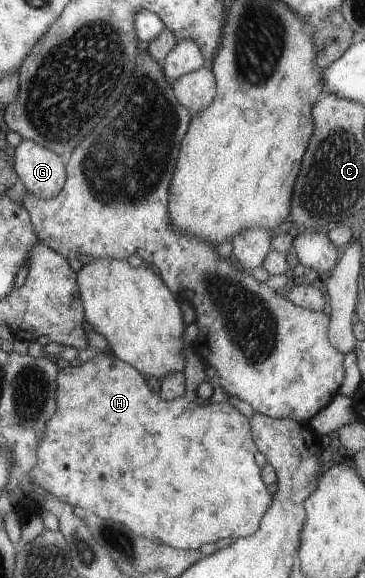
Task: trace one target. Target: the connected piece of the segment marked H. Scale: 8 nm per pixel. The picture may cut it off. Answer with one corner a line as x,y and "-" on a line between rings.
96,350
93,357
83,364
65,367
56,373
55,403
54,414
46,423
45,431
36,447
35,465
28,473
30,482
36,488
57,496
58,500
68,503
79,513
91,513
123,524
139,537
180,550
198,550
203,543
213,543
217,539
236,540
257,531
259,520
269,507
272,495
267,493
267,487
260,476
260,467
255,464
256,445
252,440
248,419
227,402
201,403
181,396
171,403
165,403
159,399
158,393
155,395
149,391
149,387
141,379
141,374
134,367
117,359
108,351

